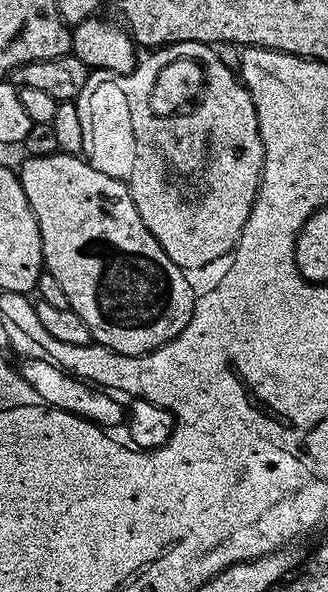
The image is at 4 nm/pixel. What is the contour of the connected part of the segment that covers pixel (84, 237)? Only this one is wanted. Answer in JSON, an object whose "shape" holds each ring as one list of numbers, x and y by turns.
{"shape":[[58,151,52,156,28,156,25,161,25,164,18,168,18,175,22,190,26,194,34,218,38,222,38,230,42,238,44,267,50,274,54,274,54,278,58,278,58,283,62,286,68,299,68,307,74,310,74,314,78,314,78,318,82,318,82,322,86,322,93,341,99,347,108,348,123,356,147,356,148,353,161,348,166,342,170,342,178,334,182,334,182,330,186,330,186,326,190,322,190,314,196,305,197,294,190,286,190,282,186,282,184,271,172,261,166,254,166,250,162,250,162,246,153,238,150,230,146,230,146,226,134,206,132,196,128,193,127,186,118,178,110,178,110,174,102,174,102,170,94,170,94,166,88,163,87,159,76,154]]}

